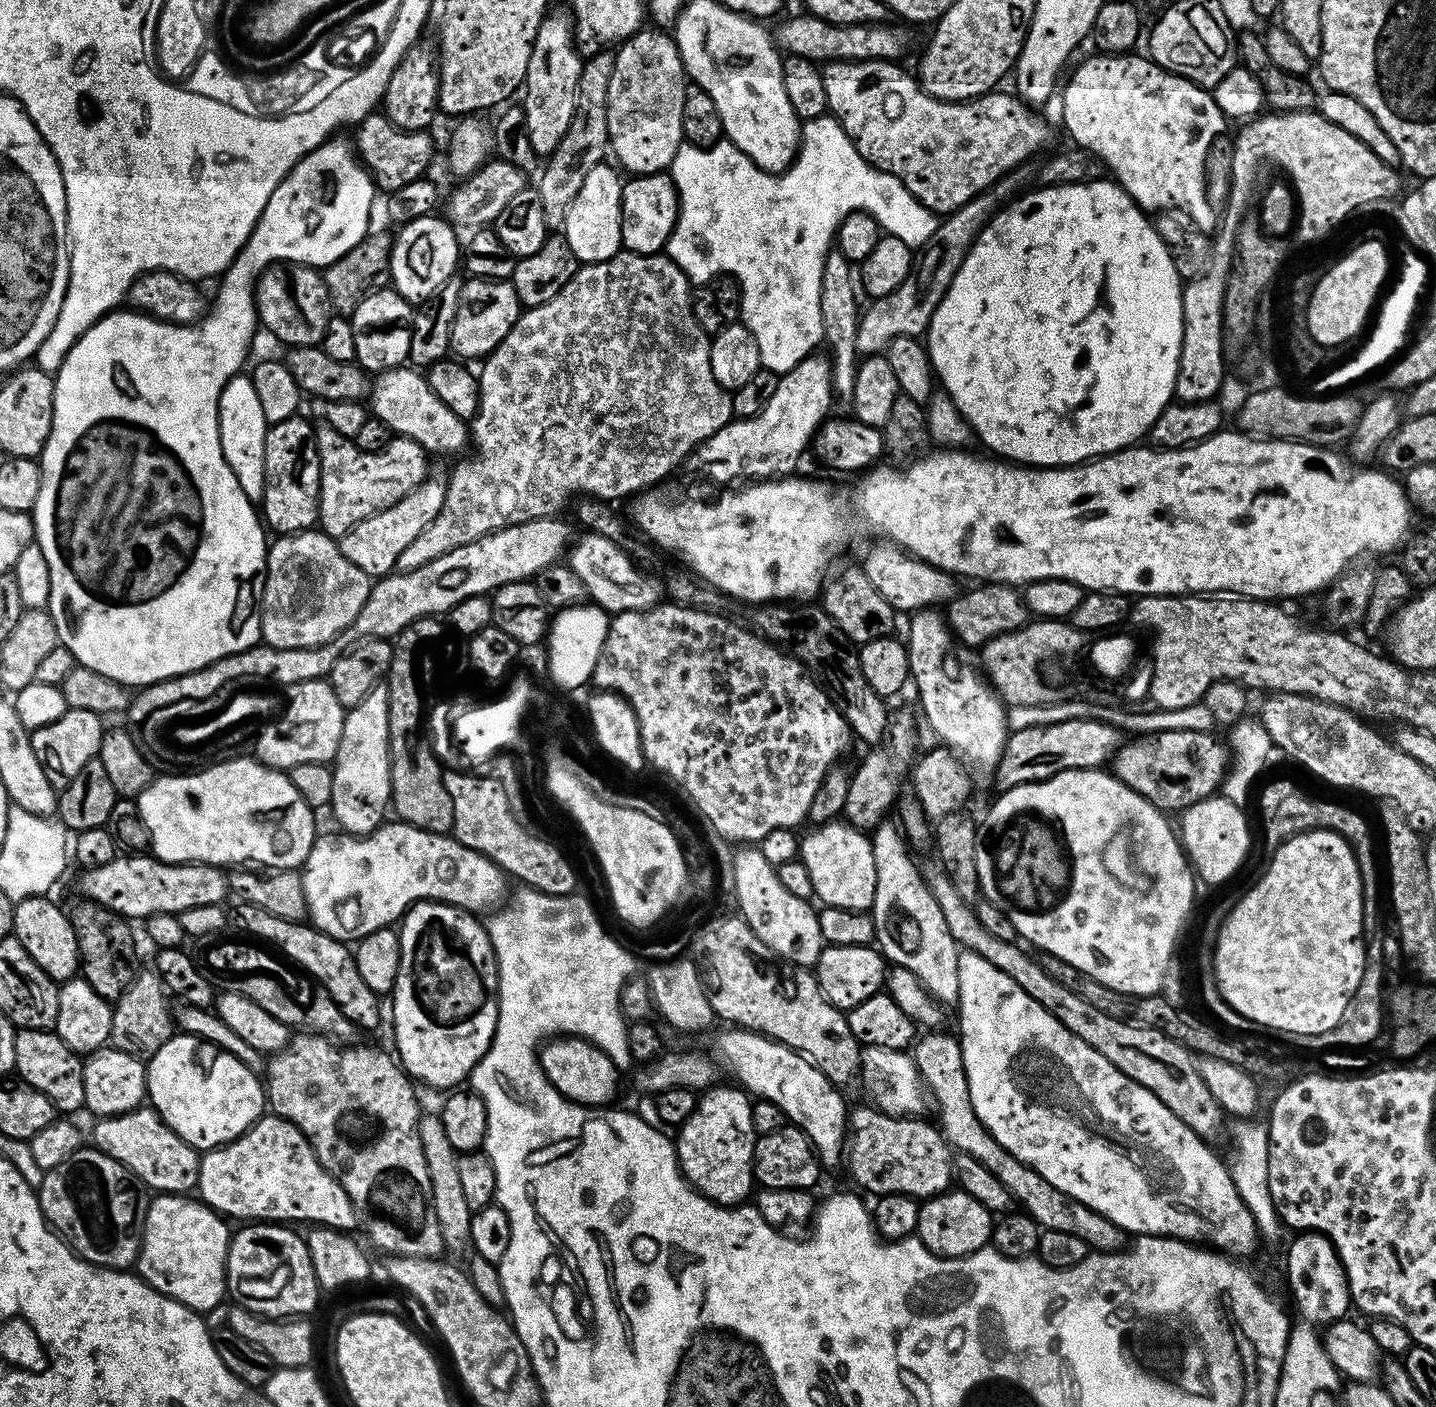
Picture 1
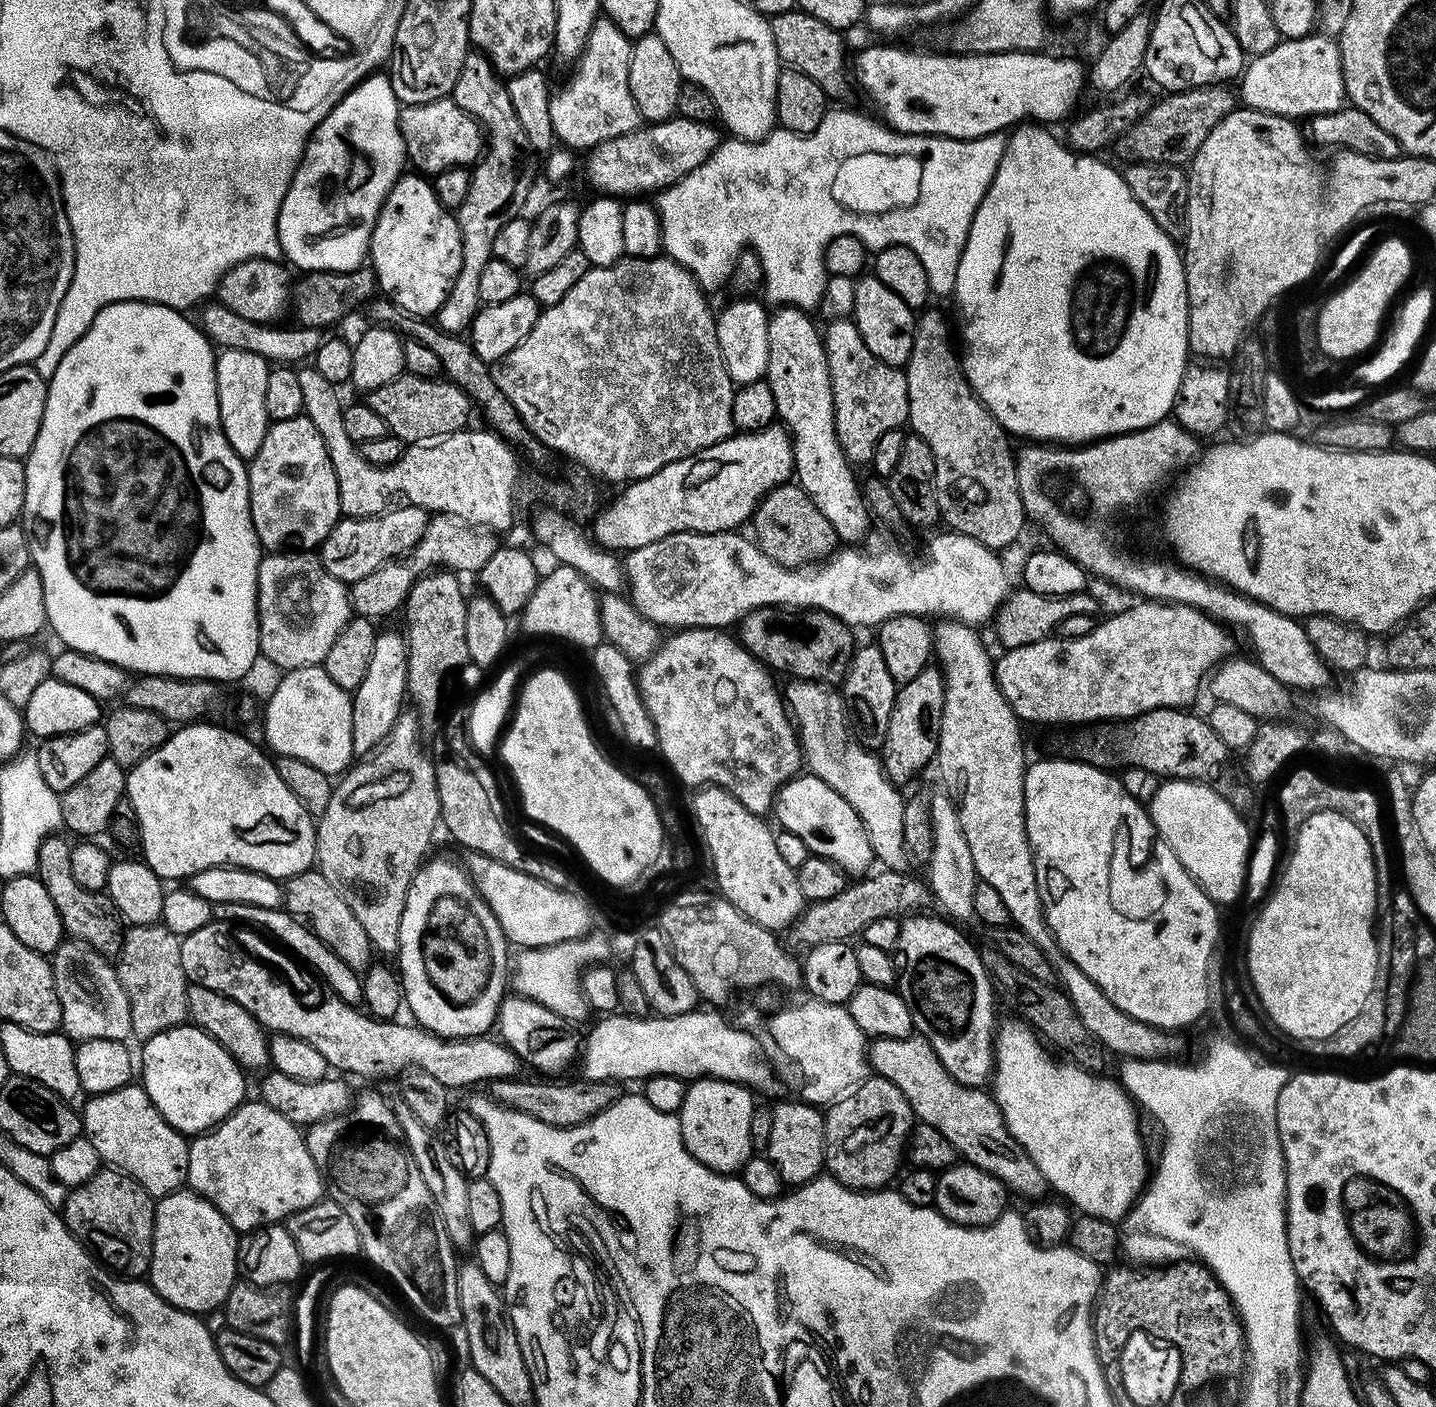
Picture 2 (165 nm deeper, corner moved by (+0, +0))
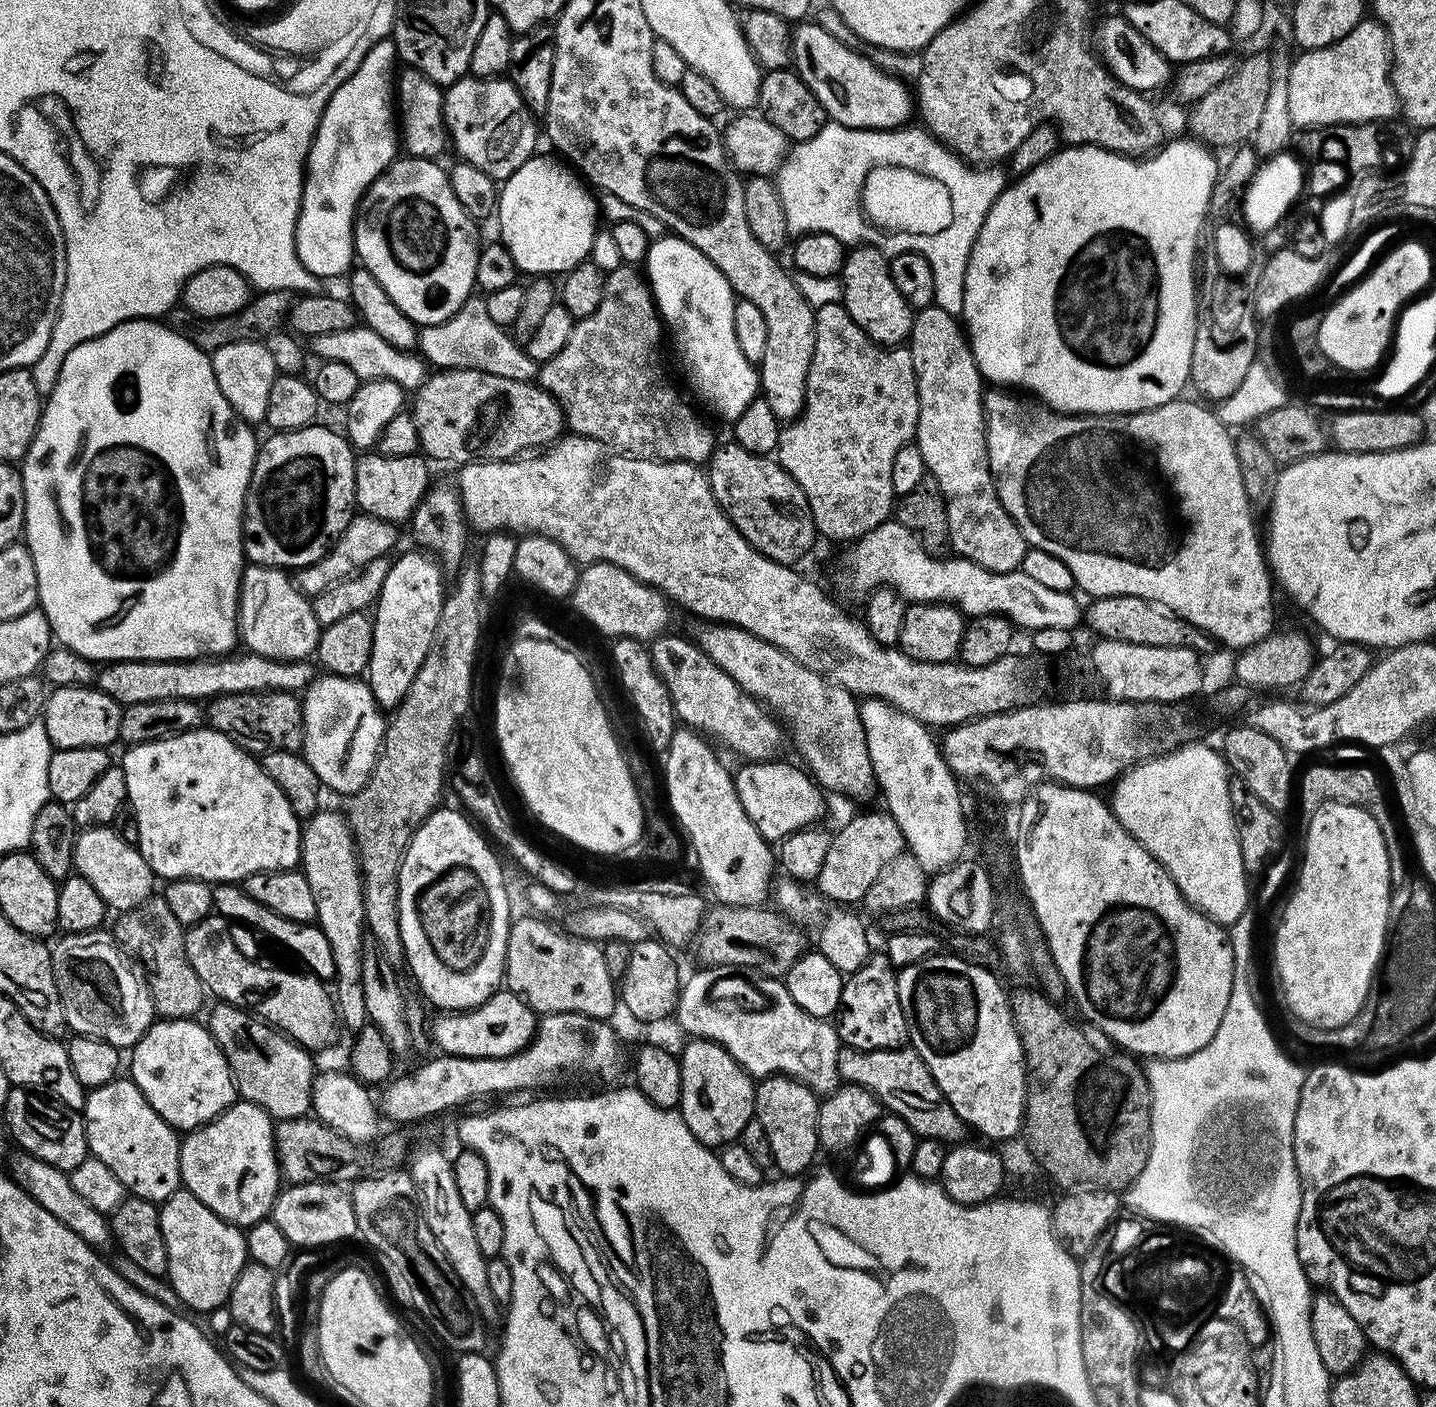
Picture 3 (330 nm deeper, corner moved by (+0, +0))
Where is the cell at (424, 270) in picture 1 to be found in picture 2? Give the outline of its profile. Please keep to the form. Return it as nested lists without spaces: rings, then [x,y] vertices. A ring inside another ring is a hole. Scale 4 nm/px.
[[[401,175],[380,206],[376,224],[372,227],[370,267],[376,273],[379,291],[395,307],[409,316],[428,318],[440,309],[442,302],[446,302],[446,294],[450,294],[450,286],[454,286],[454,278],[458,278],[462,266],[462,238],[455,215],[440,205],[431,183],[423,175],[411,175]]]

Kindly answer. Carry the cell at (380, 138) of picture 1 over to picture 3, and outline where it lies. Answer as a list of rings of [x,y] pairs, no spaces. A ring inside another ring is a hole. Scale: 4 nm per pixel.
[[[466,75],[458,82],[447,85],[442,111],[451,147],[453,149],[456,147],[456,152],[460,155],[457,157],[461,161],[478,166],[478,170],[486,170],[486,174],[490,174],[490,178],[494,181],[503,182],[509,176],[513,176],[537,151],[537,117],[528,109],[527,102],[512,84],[511,79]]]

